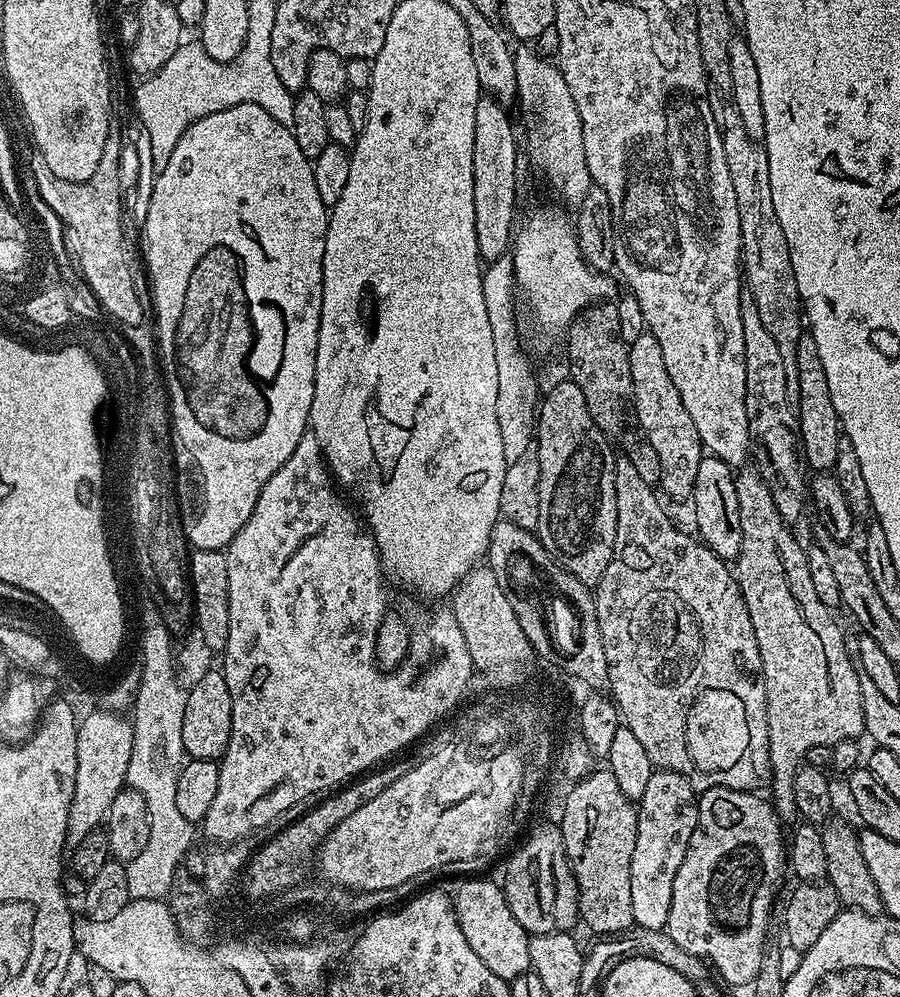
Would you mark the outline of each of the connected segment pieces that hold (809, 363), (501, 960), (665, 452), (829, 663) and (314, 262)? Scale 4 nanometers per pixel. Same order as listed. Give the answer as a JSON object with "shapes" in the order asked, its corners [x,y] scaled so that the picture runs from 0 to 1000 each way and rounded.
{"shapes":[[[[901,335],[890,336],[884,358],[887,359],[887,391],[889,392],[889,398],[882,408],[888,418],[892,461],[903,474],[920,475],[929,467],[936,430],[931,419],[931,411],[927,411],[927,403],[922,399],[922,386],[918,383],[918,371],[913,368],[913,359],[909,355],[909,347],[904,344]]],[[[516,883],[511,892],[504,895],[504,906],[509,917],[509,927],[513,929],[513,937],[518,937],[518,945],[527,952],[527,957],[540,965],[543,973],[549,973],[553,981],[562,984],[574,983],[581,975],[590,972],[588,936],[571,921],[567,909],[562,905],[562,897],[554,886],[547,883]]],[[[718,331],[713,335],[713,339],[709,339],[704,344],[698,346],[698,358],[700,359],[700,379],[702,380],[700,405],[701,408],[707,408],[707,421],[711,424],[717,439],[720,440],[719,448],[731,454],[732,488],[736,493],[738,489],[737,496],[739,498],[742,496],[747,502],[763,503],[771,491],[771,479],[776,479],[776,463],[781,461],[784,456],[776,439],[776,431],[767,419],[767,414],[762,411],[762,407],[758,407],[758,398],[753,395],[753,390],[750,389],[744,374],[740,372],[740,363],[736,359],[736,347],[731,347],[731,339],[727,339],[724,334]]],[[[822,471],[817,474],[818,490],[820,491],[820,512],[822,513],[822,523],[824,524],[824,552],[820,560],[816,563],[816,577],[824,600],[829,604],[829,612],[833,616],[833,628],[838,628],[838,640],[842,640],[842,652],[847,660],[847,676],[849,677],[849,687],[851,688],[851,720],[853,721],[853,751],[856,752],[856,766],[858,777],[856,779],[856,791],[858,790],[857,801],[868,827],[880,828],[888,823],[886,816],[886,805],[882,799],[882,780],[886,772],[891,768],[891,763],[897,759],[898,752],[904,748],[932,748],[937,742],[947,742],[951,737],[960,734],[960,717],[958,716],[958,692],[956,691],[957,675],[949,665],[948,655],[944,653],[944,646],[938,643],[938,634],[933,631],[933,626],[928,622],[926,611],[918,609],[910,603],[908,593],[900,584],[900,573],[897,567],[897,556],[894,551],[884,543],[884,538],[878,526],[871,522],[869,516],[860,506],[859,496],[851,487],[851,483],[840,471],[827,473]]],[[[281,104],[256,106],[251,110],[239,112],[238,114],[229,114],[224,118],[217,120],[202,134],[202,138],[198,138],[198,146],[193,146],[193,154],[189,154],[189,162],[184,162],[184,171],[172,174],[171,180],[173,182],[169,185],[169,194],[164,197],[164,214],[160,217],[158,253],[160,249],[160,261],[164,264],[164,281],[169,284],[169,305],[173,308],[173,329],[178,332],[176,357],[180,362],[181,379],[186,386],[190,425],[200,425],[200,437],[204,437],[204,441],[209,441],[209,449],[213,449],[213,453],[218,453],[218,461],[222,461],[222,469],[227,469],[227,477],[231,477],[231,514],[227,514],[227,519],[220,520],[220,524],[208,527],[213,534],[209,544],[214,551],[228,550],[229,552],[238,552],[243,550],[249,552],[252,551],[253,545],[260,540],[260,536],[264,536],[264,532],[269,532],[269,528],[273,528],[273,520],[278,520],[278,516],[287,504],[287,495],[291,495],[291,487],[296,487],[296,483],[300,483],[300,479],[304,479],[304,475],[313,467],[313,463],[318,463],[318,459],[322,459],[322,455],[327,455],[327,447],[331,447],[331,443],[336,443],[338,434],[343,432],[344,429],[342,416],[344,415],[344,407],[349,403],[349,371],[351,370],[351,352],[353,351],[353,323],[358,315],[358,259],[360,258],[360,248],[362,247],[366,210],[358,203],[358,199],[353,199],[353,186],[349,183],[347,161],[340,158],[340,154],[336,154],[336,150],[331,150],[331,142],[327,142],[327,134],[323,128],[313,126],[313,122],[309,122],[309,118],[300,118],[300,114],[296,114],[296,110],[291,110],[291,106],[282,106]]]]}

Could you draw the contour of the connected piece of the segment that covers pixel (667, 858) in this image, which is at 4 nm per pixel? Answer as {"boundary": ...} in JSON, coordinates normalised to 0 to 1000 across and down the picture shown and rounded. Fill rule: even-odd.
{"boundary":[[[734,770],[726,773],[718,796],[709,804],[704,861],[700,861],[700,913],[706,930],[718,933],[741,932],[744,901],[749,901],[749,880],[762,861],[767,841],[776,828],[776,795],[758,780]]]}

